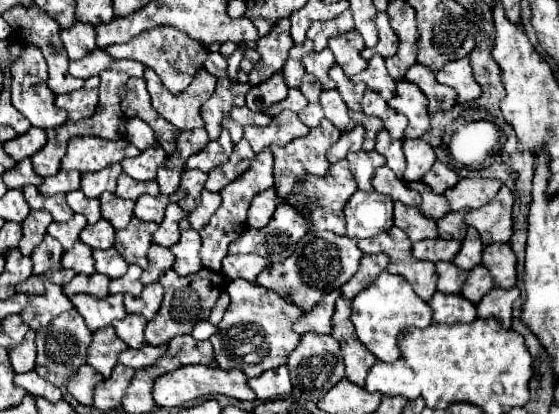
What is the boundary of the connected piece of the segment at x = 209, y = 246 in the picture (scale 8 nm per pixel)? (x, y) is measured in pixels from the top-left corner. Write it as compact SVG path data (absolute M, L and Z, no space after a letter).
M264 149L262 153L256 155L256 159L252 161L250 169L240 175L236 181L232 181L230 185L226 185L220 195L222 195L222 205L220 209L214 213L214 217L210 219L210 223L200 231L202 235L202 263L206 269L214 269L214 271L220 271L220 265L222 265L222 259L228 255L228 245L232 241L236 241L244 231L246 231L246 217L248 217L248 209L250 209L250 203L252 199L274 185L274 179L272 179L272 161L274 161L274 155L270 149Z

